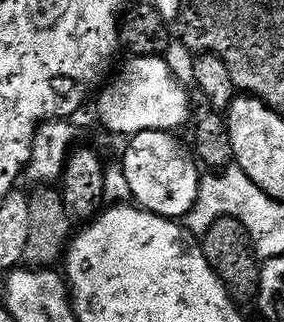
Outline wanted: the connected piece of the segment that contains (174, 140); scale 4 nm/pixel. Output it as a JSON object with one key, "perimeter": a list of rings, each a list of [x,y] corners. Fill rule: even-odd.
{"perimeter":[[[153,129],[143,133],[133,134],[126,145],[126,154],[122,157],[122,177],[126,180],[126,185],[130,188],[130,193],[135,202],[141,208],[156,213],[161,217],[171,219],[185,218],[186,214],[194,210],[194,205],[198,201],[198,194],[202,192],[203,174],[200,170],[199,162],[192,152],[189,144],[182,145],[182,141],[173,132],[165,129]]]}

